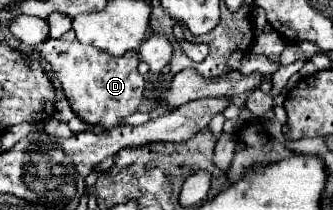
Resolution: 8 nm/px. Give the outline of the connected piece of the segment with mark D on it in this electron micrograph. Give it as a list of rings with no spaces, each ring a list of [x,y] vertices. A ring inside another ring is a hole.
[[[73,30],[63,34],[57,40],[45,40],[39,46],[33,46],[35,52],[39,52],[57,72],[57,78],[63,84],[65,96],[73,108],[73,112],[87,124],[113,128],[123,124],[123,120],[137,112],[141,100],[143,100],[143,86],[145,80],[137,72],[139,54],[127,52],[119,58],[109,56],[107,52],[81,44]]]

